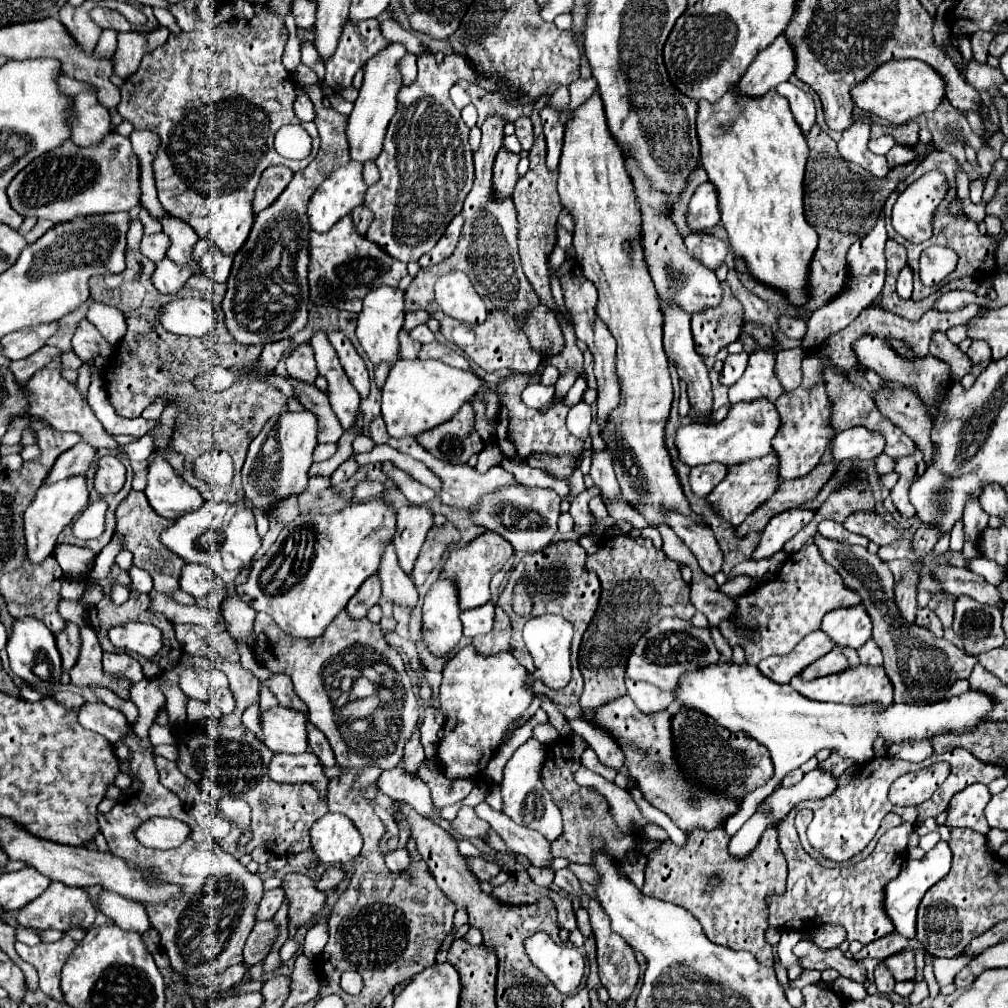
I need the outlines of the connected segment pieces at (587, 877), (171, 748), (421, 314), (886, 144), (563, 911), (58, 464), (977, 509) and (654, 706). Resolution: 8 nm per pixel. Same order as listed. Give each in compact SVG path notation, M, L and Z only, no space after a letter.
M569 863L567 867L569 867L581 881L587 881L587 883L593 885L593 881L597 879L597 877L591 875L591 869L593 869L593 867L589 867L589 865L575 865L575 863Z
M157 745L155 753L161 755L161 757L165 757L167 761L175 761L175 763L177 763L177 757L179 757L177 745Z
M411 311L411 313L407 313L407 317L405 317L405 331L411 331L413 327L417 327L421 323L427 323L427 319L429 319L429 313L425 313L425 311Z
M883 135L875 141L869 141L869 149L877 155L887 155L893 149L893 145L895 145L895 139L891 135Z
M543 889L543 895L551 897L553 903L557 905L557 913L559 913L559 927L563 929L569 929L569 931L575 931L577 929L577 919L575 919L575 911L573 911L573 905L571 905L571 899L557 893L557 891L551 891L551 889Z
M85 441L77 443L75 447L71 447L69 451L65 451L63 455L57 457L45 483L53 483L53 481L59 481L65 477L73 477L77 473L85 473L89 469L89 465L93 463L95 453L97 453L97 449L93 449L89 443L85 443Z
M969 495L967 503L965 503L965 511L963 511L963 523L965 523L963 555L965 555L965 561L969 561L971 557L977 557L977 549L973 549L973 545L977 545L977 533L981 533L981 529L985 529L987 521L989 521L989 515L981 509L979 499Z
M625 681L627 685L627 695L635 701L637 709L643 713L657 713L663 709L669 709L675 703L675 695L669 691L661 691L655 685L643 683L643 681Z

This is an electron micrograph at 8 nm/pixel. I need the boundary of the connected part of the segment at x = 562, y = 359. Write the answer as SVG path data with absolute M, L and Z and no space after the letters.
M559 310L553 311L555 312L555 315L557 315L557 319L564 334L565 351L563 351L561 355L549 359L547 365L555 365L561 373L563 373L565 369L569 369L569 367L573 367L573 369L577 369L579 375L581 375L581 373L583 373L583 353L579 351L576 345L575 331L572 326L568 325Z

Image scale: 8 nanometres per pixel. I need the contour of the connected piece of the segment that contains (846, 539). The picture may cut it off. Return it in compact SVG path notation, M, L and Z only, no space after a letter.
M821 521L819 527L817 527L817 533L823 535L823 537L827 537L827 539L845 543L845 545L861 545L861 547L867 547L869 545L869 539L867 537L853 535L851 531L847 531L843 525L839 525L835 521Z

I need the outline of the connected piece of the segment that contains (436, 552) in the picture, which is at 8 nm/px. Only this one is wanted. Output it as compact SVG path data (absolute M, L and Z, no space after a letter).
M451 523L431 527L431 531L427 533L427 539L423 543L423 549L415 561L413 573L411 573L413 583L417 587L423 585L427 575L441 563L441 557L443 557L443 551L447 549L447 545L457 539L459 539L459 531Z

